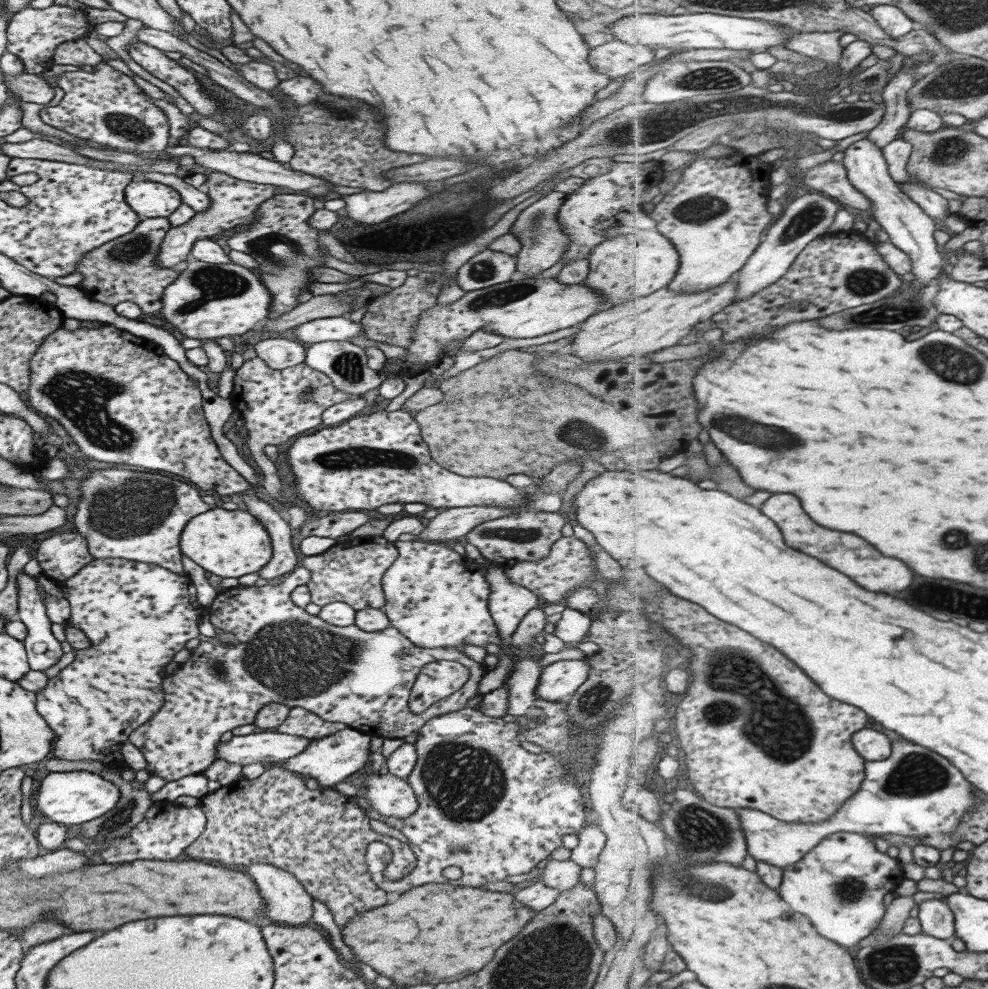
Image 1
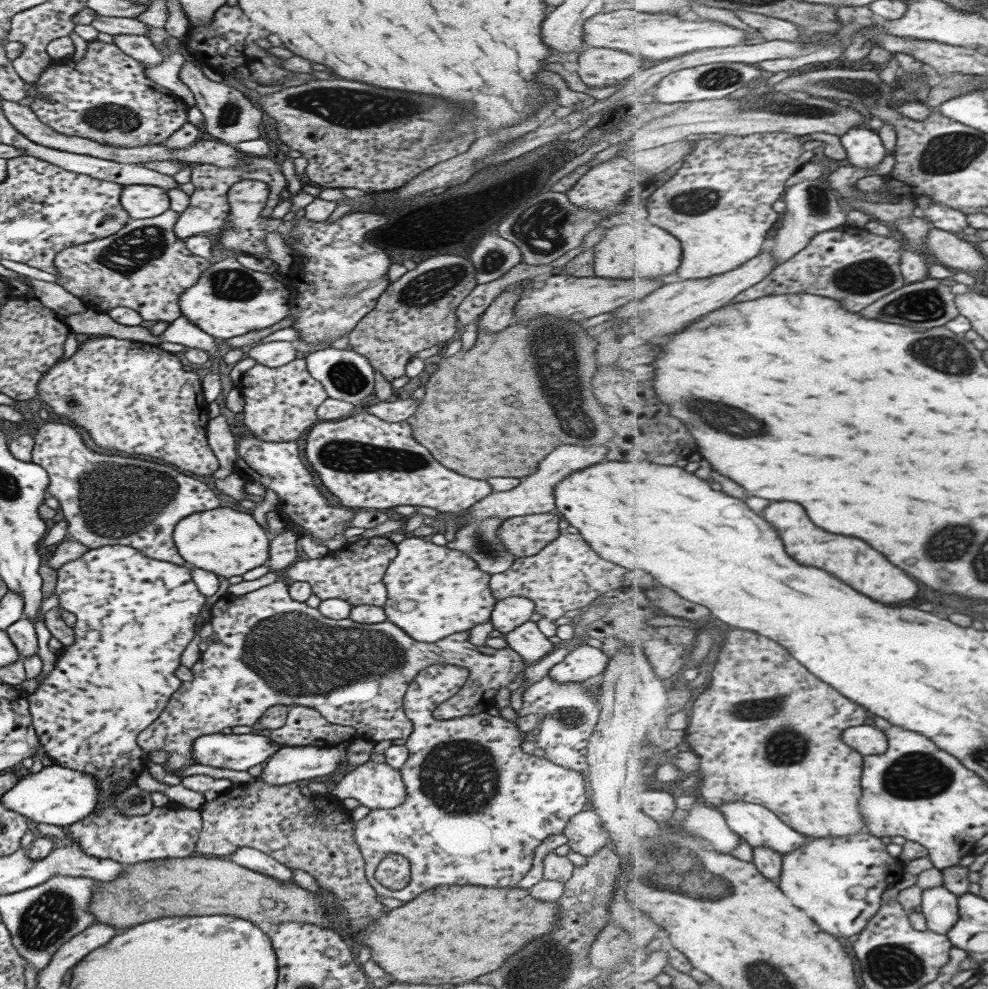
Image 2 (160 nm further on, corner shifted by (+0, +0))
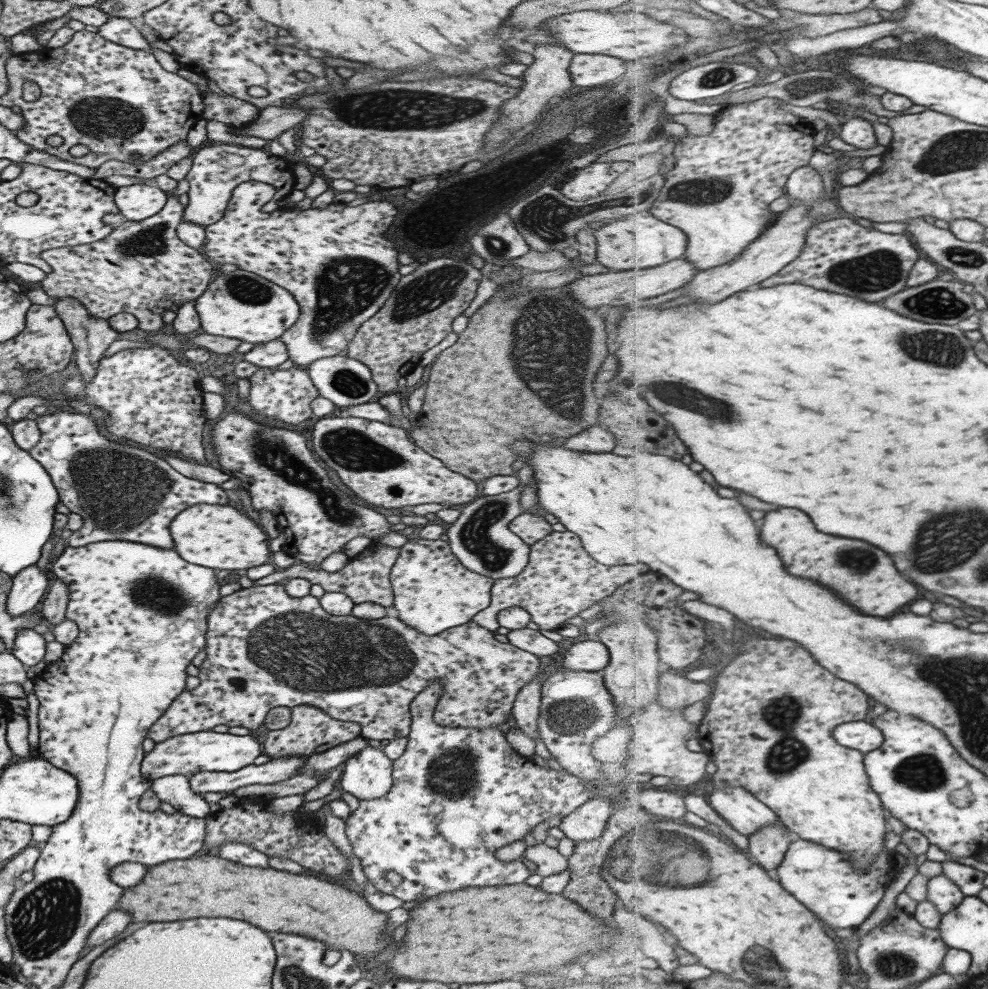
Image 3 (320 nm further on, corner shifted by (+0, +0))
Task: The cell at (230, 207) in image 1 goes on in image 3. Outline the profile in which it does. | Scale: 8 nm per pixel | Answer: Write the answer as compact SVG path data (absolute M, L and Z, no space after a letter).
M216 143L193 151L191 166L185 175L188 182L188 203L183 211L183 221L192 222L199 226L207 226L220 219L225 212L231 191L235 186L245 181L257 181L270 184L275 189L274 195L263 206L263 210L271 212L277 209L277 202L288 196L294 183L292 165L284 157L265 153L255 148Z

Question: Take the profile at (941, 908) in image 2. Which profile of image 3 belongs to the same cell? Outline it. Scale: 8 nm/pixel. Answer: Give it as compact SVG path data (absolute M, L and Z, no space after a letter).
M943 873L929 878L929 882L927 882L926 900L931 900L935 904L935 908L942 912L942 916L957 909L965 898L966 895L963 894L961 887Z

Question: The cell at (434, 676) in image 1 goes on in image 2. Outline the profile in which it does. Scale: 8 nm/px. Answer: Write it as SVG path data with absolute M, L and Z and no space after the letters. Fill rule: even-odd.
M433 664L421 669L404 692L402 709L412 724L412 731L402 741L408 755L398 770L405 787L404 801L390 809L371 809L365 817L352 822L353 839L364 861L364 876L375 895L409 902L423 890L443 884L515 887L531 869L534 850L542 840L563 834L569 818L590 804L580 772L521 751L523 739L515 722L486 712L447 720L432 717L432 710L454 695L466 678L467 672L460 666ZM387 854L401 854L409 862L410 875L402 890L391 891L373 879L373 872Z

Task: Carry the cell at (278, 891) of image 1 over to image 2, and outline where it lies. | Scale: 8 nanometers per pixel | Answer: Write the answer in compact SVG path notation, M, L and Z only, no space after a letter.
M243 847L231 853L229 860L239 864L239 866L243 866L243 868L260 872L265 876L293 883L291 870L287 869L283 864L276 862L273 858L266 856L263 852Z

